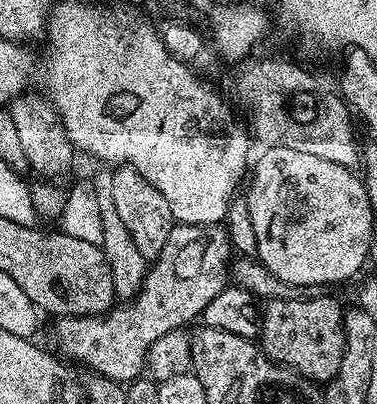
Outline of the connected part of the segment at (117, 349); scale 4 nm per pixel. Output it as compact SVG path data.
M178 223L172 229L160 256L163 273L175 275L178 279L147 277L135 298L111 307L105 315L59 318L58 347L63 351L61 354L67 360L75 359L91 367L89 370L93 374L115 379L123 385L129 384L130 380L143 374L148 349L152 349L152 344L158 338L164 337L164 333L193 324L201 316L208 301L212 301L216 293L228 286L231 262L230 233L225 226Z

